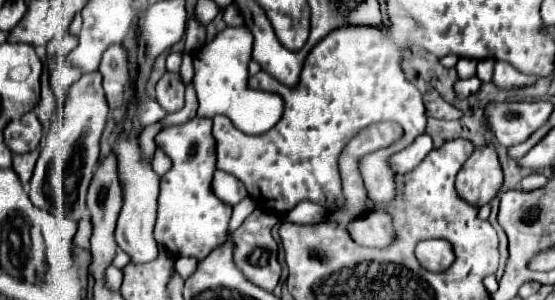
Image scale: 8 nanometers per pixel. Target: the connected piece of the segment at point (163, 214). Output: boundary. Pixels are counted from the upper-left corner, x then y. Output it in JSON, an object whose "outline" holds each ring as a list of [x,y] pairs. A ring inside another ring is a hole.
{"outline":[[[193,117],[191,121],[183,125],[173,125],[165,127],[157,133],[155,143],[163,147],[163,151],[171,157],[173,167],[161,177],[161,191],[159,191],[159,207],[157,207],[157,223],[155,223],[155,239],[159,245],[163,245],[173,257],[195,257],[203,259],[207,257],[213,249],[223,245],[227,241],[227,231],[229,231],[229,219],[233,207],[223,203],[215,193],[211,191],[211,179],[215,173],[215,139],[211,135],[211,119],[201,119]]]}

